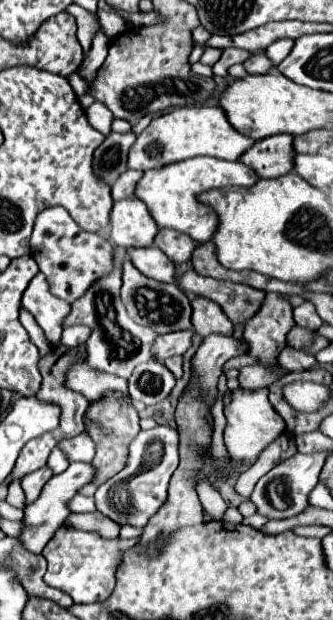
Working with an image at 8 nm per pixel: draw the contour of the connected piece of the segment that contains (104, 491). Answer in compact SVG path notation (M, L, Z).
M156 425L154 429L140 431L138 437L130 443L130 455L126 467L116 473L112 479L102 483L94 495L96 507L106 517L118 521L120 525L130 523L144 527L148 519L162 507L166 501L168 481L178 467L178 433L168 425Z

